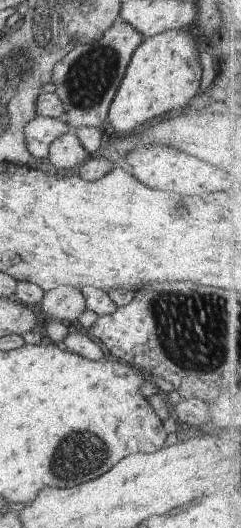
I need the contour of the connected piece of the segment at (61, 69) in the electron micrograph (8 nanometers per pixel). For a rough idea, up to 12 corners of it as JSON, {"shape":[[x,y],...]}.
{"shape":[[143,35],[77,40],[52,82],[73,131],[97,127]]}

